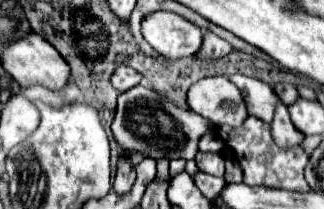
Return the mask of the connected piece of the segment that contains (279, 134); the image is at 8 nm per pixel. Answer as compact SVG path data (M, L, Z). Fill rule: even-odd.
M277 104L275 108L275 116L271 122L271 134L273 140L281 146L281 148L291 148L291 146L299 146L303 136L293 128L291 118L289 118L289 110L285 104Z

